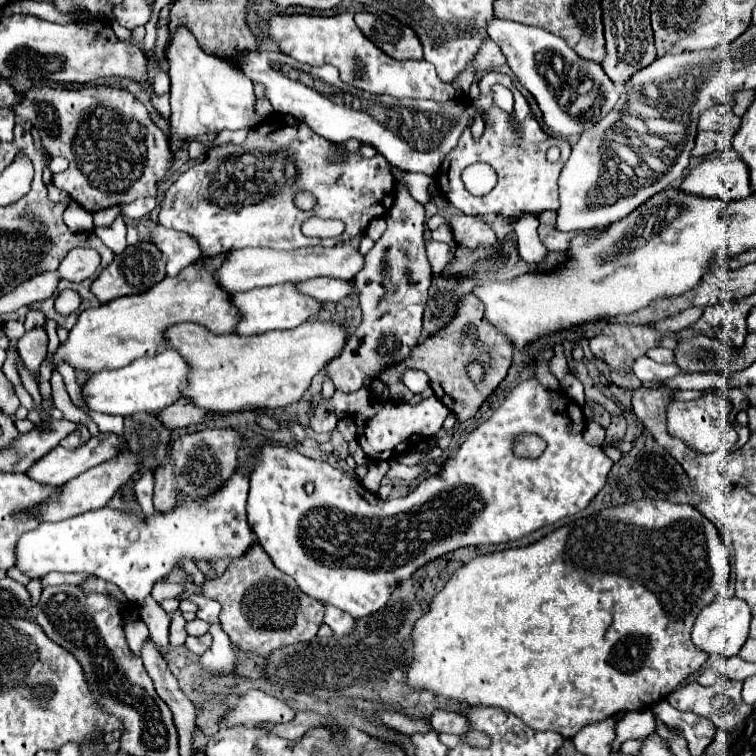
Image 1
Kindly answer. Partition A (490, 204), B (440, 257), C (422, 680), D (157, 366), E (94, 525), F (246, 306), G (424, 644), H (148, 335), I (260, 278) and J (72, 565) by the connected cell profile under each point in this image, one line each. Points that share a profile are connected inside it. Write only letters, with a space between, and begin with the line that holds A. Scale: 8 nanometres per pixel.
A
B
C G
D
E J
F
H
I

